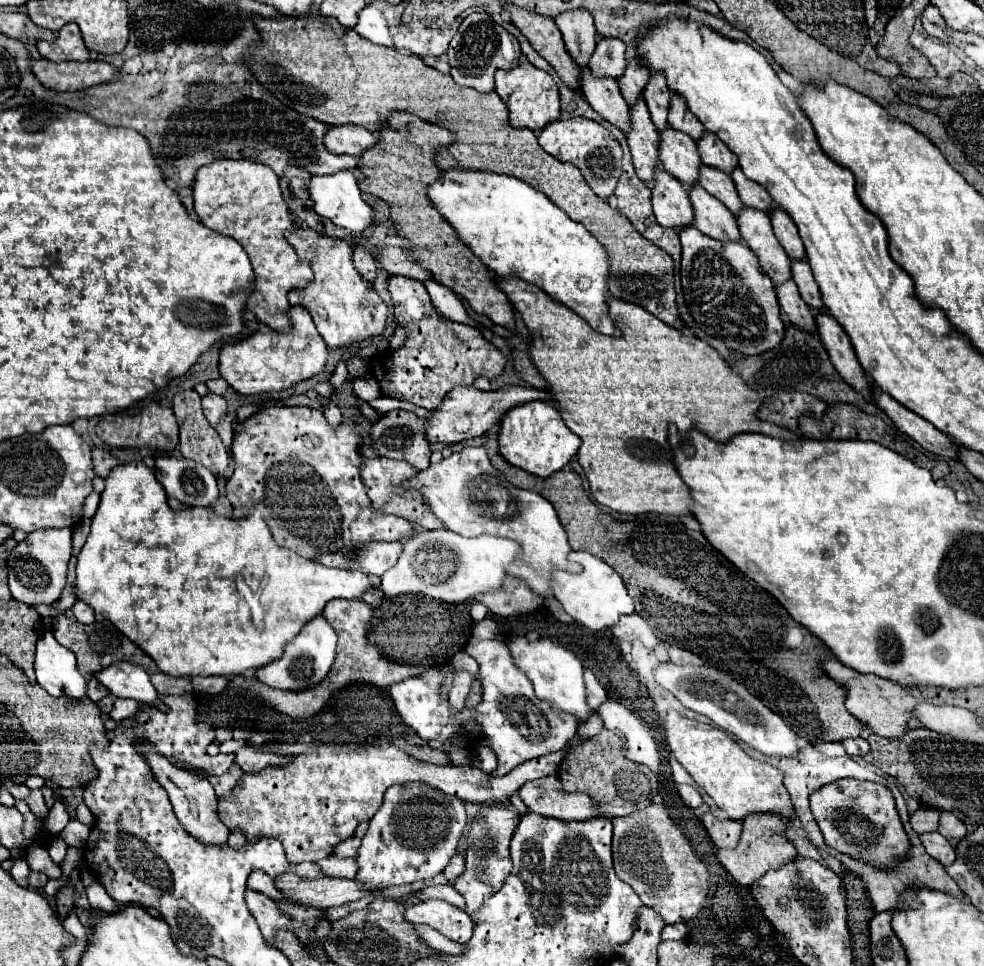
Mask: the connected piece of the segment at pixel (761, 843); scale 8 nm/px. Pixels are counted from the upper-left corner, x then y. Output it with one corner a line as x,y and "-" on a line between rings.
749,814
743,820
743,834
741,842
733,850
719,850
717,860
723,864
723,868
743,886
751,886
757,882
767,870
785,866
787,862
795,860
795,846
787,840
785,830
787,830
787,820
781,816
771,816
771,814

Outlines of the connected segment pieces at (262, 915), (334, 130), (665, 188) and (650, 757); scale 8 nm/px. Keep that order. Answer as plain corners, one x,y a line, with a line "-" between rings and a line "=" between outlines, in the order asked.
247,888
247,892
245,892
245,904
247,904
249,912
253,914
253,918
257,920
257,924
261,928
261,934
265,938
273,938
279,928
285,928
285,930
293,932
291,918
281,914
281,910
275,906
275,902
269,896
257,894
257,892
=
331,126
325,134
325,148
333,154
359,156
363,150
375,146
377,134
361,126
=
663,168
655,170
653,212
657,222
665,228
685,228
693,224
693,206
687,188
=
615,700
603,702
601,708
593,710
603,720
603,726
611,732
615,732
623,746
621,752
625,758
637,764
649,766
653,772
661,770
661,756
657,750
657,742
651,736
649,726
635,714
631,714
623,704

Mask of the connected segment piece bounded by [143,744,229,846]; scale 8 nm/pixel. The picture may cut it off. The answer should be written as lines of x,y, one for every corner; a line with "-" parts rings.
143,744
143,746
145,746
145,754
147,754
147,760
149,760
149,766
153,768
153,774
159,780
159,784
167,790
169,800
173,804
173,810
175,810
179,822
185,826
185,830
191,836
195,836
199,842
213,844
213,846
225,844
229,828
217,818
217,798
215,798
215,790
213,790
211,782
205,780
205,778
197,778
191,772
175,768
165,758
161,758
157,752
153,752
151,744

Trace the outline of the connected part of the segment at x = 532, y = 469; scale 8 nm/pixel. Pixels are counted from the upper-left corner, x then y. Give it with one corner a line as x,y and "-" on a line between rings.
533,400
525,406
517,406
517,410
509,410
509,414
501,418
497,442
499,454
509,464
525,468
529,474
539,478
549,478
553,472
565,468
581,446
581,438
565,426
559,410
541,400

